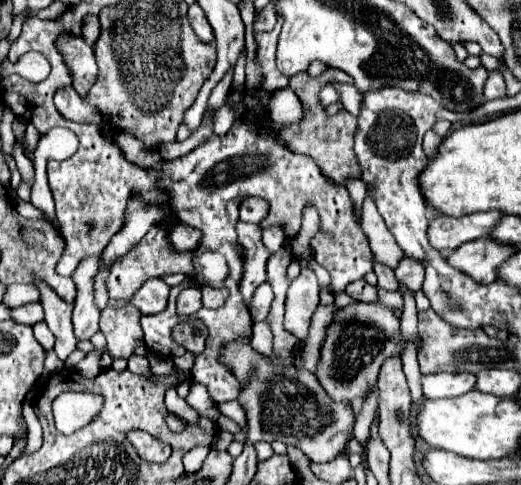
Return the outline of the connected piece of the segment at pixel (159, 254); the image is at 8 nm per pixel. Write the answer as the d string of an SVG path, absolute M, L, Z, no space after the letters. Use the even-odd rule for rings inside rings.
M155 224L151 226L151 230L141 238L141 242L131 248L125 256L117 258L113 262L113 268L111 268L111 274L107 278L107 288L109 288L109 296L111 298L131 298L143 284L145 280L149 278L163 278L167 274L185 274L185 276L191 276L193 274L193 250L187 250L187 252L177 252L173 250L171 242L169 242L169 230L161 224Z

